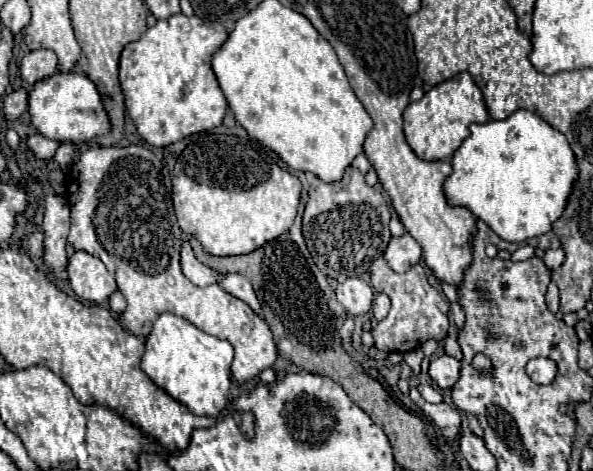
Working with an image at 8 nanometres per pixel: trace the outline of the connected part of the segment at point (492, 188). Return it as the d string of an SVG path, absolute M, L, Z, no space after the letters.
M519 109L511 117L501 121L471 125L471 135L453 153L451 167L453 173L443 183L447 203L453 207L467 207L501 239L513 243L521 243L551 231L551 223L561 217L561 209L565 209L565 197L569 197L569 189L577 179L575 155L565 141L565 135L557 133L539 115L525 109Z

